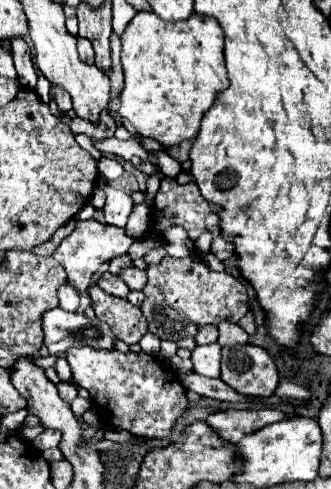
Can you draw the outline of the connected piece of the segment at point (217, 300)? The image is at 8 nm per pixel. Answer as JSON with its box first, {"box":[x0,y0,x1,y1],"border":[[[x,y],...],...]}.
{"box":[142,258,248,340],"border":[[[166,258],[158,266],[146,270],[148,284],[142,314],[148,320],[148,330],[162,340],[182,340],[194,336],[206,324],[222,320],[238,322],[248,312],[248,294],[240,278],[228,272],[212,272],[200,258]]]}

